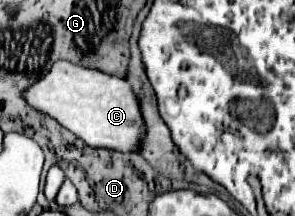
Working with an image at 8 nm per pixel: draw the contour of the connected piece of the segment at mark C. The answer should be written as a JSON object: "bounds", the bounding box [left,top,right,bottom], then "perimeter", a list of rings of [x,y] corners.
{"bounds":[23,60,147,152],"perimeter":[[[67,60],[55,62],[51,72],[39,78],[23,96],[35,110],[49,114],[63,128],[71,130],[93,148],[137,152],[147,134],[147,126],[141,116],[141,100],[123,78]]]}

